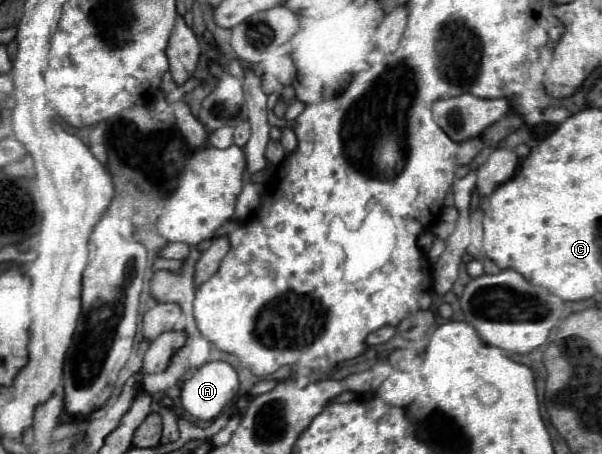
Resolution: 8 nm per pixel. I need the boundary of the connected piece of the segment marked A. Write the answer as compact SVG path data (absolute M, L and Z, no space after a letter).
M215 360L199 366L181 384L181 406L197 420L217 418L239 392L239 378L231 364Z

